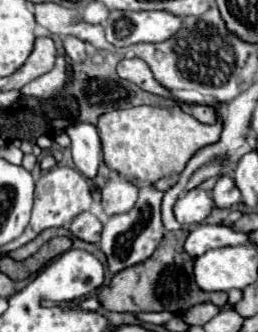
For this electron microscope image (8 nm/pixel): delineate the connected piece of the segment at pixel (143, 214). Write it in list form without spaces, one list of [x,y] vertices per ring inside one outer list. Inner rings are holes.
[[[143,185],[139,189],[139,199],[137,199],[135,207],[129,213],[115,215],[105,223],[99,247],[107,255],[107,263],[109,263],[111,273],[117,273],[125,267],[147,261],[153,255],[153,251],[157,249],[157,245],[165,233],[163,223],[161,223],[161,197],[163,197],[161,191],[153,189],[151,185]]]

